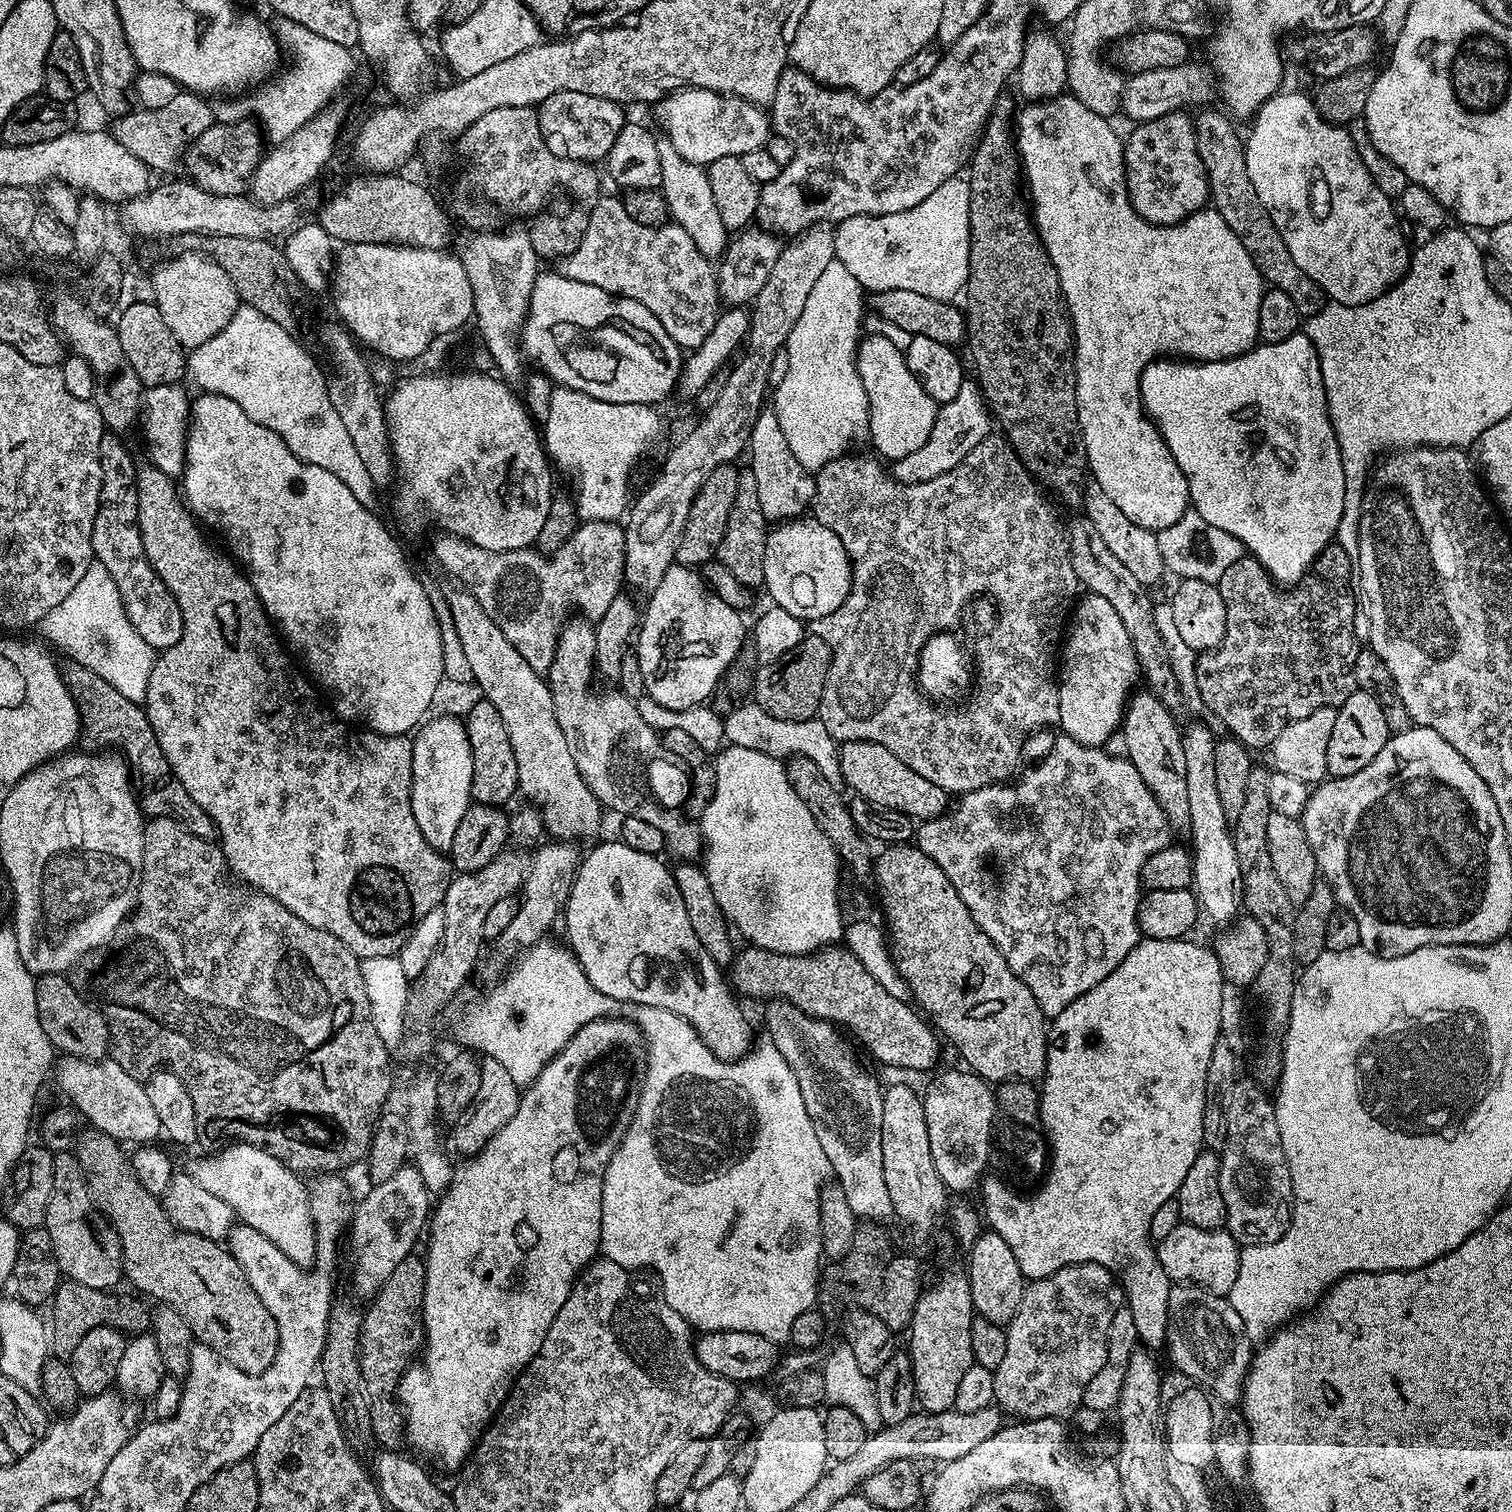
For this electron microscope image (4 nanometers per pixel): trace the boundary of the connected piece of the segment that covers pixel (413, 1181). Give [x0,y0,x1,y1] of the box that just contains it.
[348,1164,432,1298]

